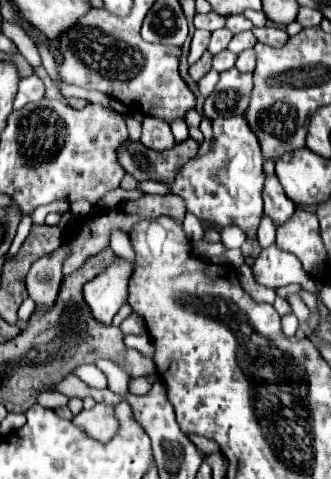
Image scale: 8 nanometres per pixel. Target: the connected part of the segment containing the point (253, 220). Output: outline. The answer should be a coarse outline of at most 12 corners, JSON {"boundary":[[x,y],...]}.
{"boundary":[[245,116],[215,118],[213,150],[181,168],[173,194],[199,220],[257,228],[263,154]]}

